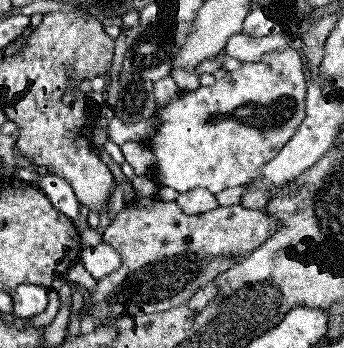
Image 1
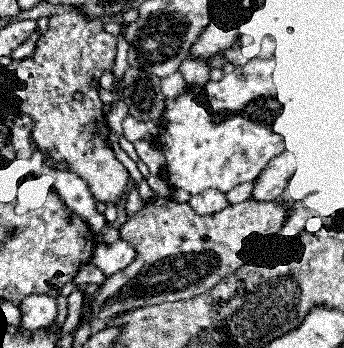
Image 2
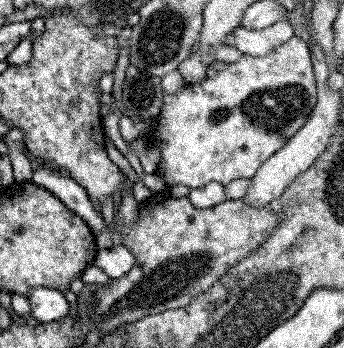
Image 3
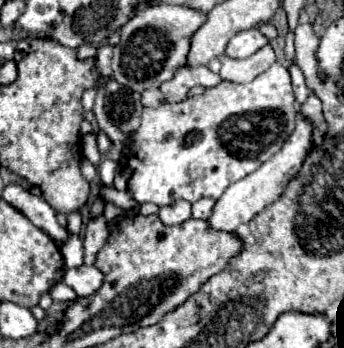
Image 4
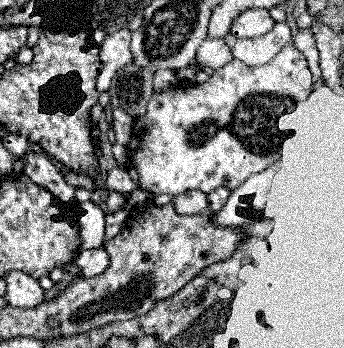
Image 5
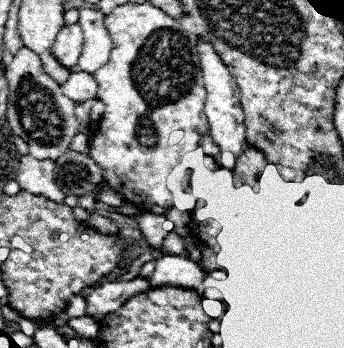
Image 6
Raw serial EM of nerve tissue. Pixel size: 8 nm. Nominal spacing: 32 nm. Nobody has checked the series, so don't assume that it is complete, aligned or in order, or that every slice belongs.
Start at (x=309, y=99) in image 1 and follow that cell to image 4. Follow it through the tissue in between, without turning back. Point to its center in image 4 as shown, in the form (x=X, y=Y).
(x=247, y=198)

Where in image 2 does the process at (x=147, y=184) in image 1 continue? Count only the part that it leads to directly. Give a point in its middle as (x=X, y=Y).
(x=161, y=188)

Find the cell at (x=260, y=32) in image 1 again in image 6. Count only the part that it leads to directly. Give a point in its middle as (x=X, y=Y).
(x=68, y=48)

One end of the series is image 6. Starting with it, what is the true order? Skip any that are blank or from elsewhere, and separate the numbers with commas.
6, 5, 4, 3, 2, 1

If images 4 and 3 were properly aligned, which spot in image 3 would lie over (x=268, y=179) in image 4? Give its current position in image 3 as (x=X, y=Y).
(x=297, y=153)

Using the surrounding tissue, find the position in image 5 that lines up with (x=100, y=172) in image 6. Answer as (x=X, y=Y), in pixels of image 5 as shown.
(x=140, y=110)

